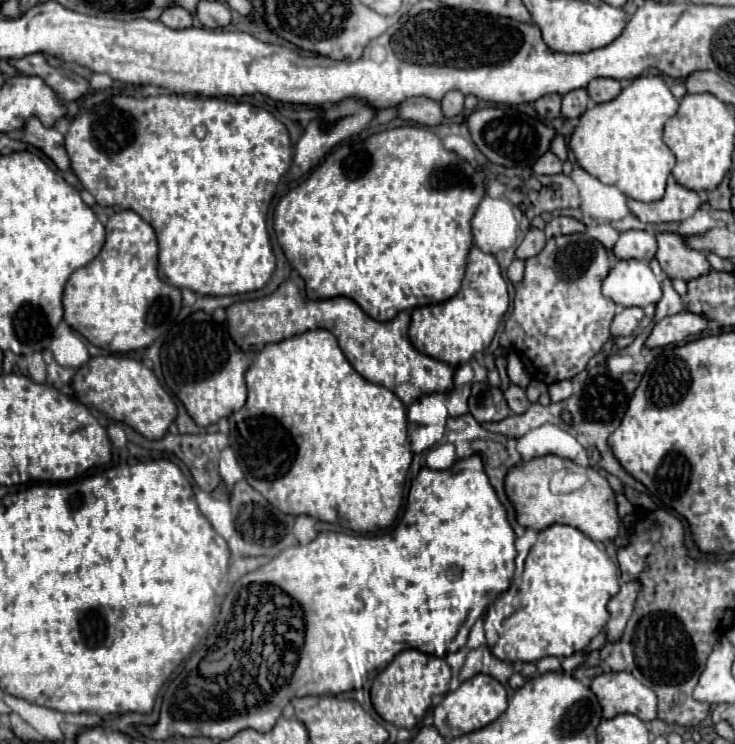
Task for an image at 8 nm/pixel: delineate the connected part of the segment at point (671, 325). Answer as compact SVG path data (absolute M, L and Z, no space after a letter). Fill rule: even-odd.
M680 312L674 316L666 316L662 322L658 322L646 340L648 346L668 346L674 342L682 342L686 336L700 334L708 328L708 320L694 312Z

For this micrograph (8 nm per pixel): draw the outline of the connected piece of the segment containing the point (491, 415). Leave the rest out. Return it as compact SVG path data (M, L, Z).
M474 382L470 394L470 414L482 422L500 422L510 416L510 408L502 396L500 388L488 382Z

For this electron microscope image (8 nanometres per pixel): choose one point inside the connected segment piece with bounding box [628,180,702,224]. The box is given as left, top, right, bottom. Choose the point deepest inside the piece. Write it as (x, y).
(679, 203)

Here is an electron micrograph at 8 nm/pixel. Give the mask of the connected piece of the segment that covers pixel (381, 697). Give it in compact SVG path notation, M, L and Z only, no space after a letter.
M402 650L372 682L372 704L374 710L390 724L398 728L414 728L416 720L426 714L436 698L444 696L450 688L450 666L444 658L422 654L418 650Z

